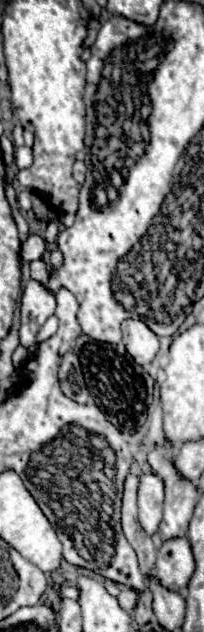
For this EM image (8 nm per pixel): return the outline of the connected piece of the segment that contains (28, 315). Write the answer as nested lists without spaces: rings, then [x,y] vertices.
[[[29,280],[25,284],[21,296],[21,346],[29,348],[35,344],[35,334],[43,322],[55,314],[55,304],[55,296],[45,284],[37,280]]]

